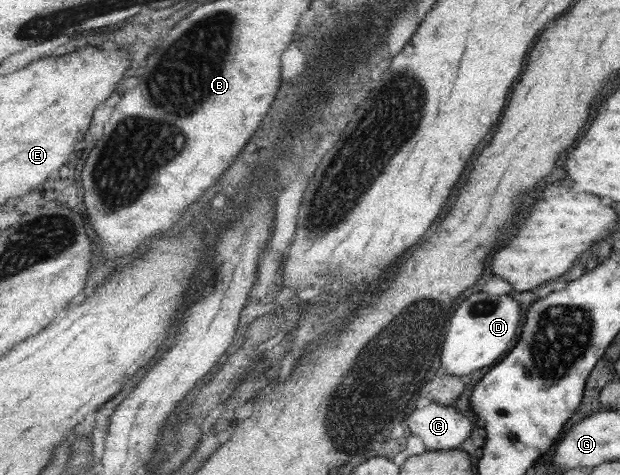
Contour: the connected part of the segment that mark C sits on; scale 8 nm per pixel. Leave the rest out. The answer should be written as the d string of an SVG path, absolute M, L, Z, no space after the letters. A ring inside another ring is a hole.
M438 401L421 410L416 409L408 418L408 434L418 436L428 451L467 447L474 432L475 423L470 418L453 405L443 406Z

